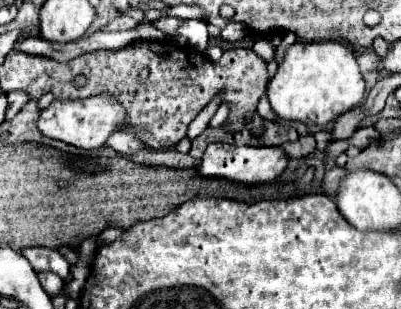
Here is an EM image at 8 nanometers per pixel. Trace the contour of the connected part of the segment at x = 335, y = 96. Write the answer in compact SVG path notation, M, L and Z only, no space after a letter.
M298 40L298 42L294 42L286 50L282 62L278 64L276 74L272 76L272 80L268 84L268 100L270 100L276 116L282 120L298 120L308 126L316 124L320 128L328 126L340 114L352 110L354 106L358 106L364 100L364 80L358 70L358 62L356 62L352 46L346 46L346 44L340 44L334 40L328 40L328 42L302 42L302 40Z

